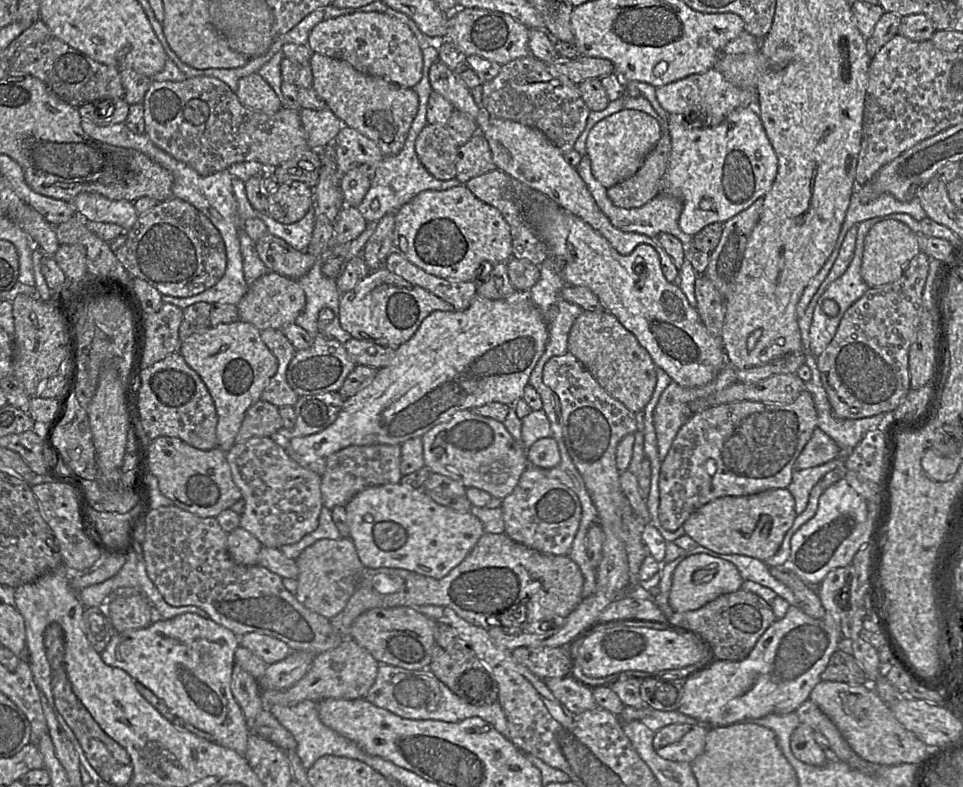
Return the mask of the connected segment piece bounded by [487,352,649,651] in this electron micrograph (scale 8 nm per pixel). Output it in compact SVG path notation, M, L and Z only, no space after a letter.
M569 352L551 357L545 364L542 372L542 380L558 397L561 410L562 436L574 465L581 474L586 488L597 510L597 522L603 529L604 542L601 560L596 570L596 585L594 591L583 598L576 608L564 618L554 618L561 625L555 630L554 627L540 624L529 633L510 634L505 632L504 627L488 629L492 640L509 651L521 646L548 646L568 647L576 640L583 631L595 620L599 619L602 611L615 599L624 595L630 587L629 577L638 576L643 560L649 555L642 540L644 524L634 513L628 499L620 486L620 474L616 465L616 449L618 443L628 434L637 430L636 413L630 411L620 401L610 396L595 380L591 373Z

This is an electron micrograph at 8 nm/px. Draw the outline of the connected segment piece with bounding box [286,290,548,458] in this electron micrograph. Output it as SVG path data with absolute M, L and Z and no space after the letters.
M529 290L515 292L508 298L500 300L492 300L481 295L476 295L470 306L465 310L434 311L423 319L416 332L408 341L396 348L395 356L392 361L387 366L377 370L374 379L368 386L345 399L338 417L330 426L315 434L291 438L288 440L286 447L299 455L316 455L318 457L327 458L331 454L352 445L401 445L409 439L421 437L434 426L447 422L459 411L470 410L491 402L500 402L513 406L517 400L522 398L524 388L529 384L530 374L543 354L547 341L547 324L540 311L531 301Z

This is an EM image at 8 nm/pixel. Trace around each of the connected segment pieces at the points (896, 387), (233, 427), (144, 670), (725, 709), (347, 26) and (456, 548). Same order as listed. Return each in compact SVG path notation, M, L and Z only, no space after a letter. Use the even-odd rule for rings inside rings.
M919 251L899 279L869 288L843 314L833 339L816 357L836 417L860 419L892 412L910 391L908 351L924 311L922 293L928 271L928 256Z
M240 320L219 324L194 333L180 342L177 351L183 356L189 367L200 376L213 399L217 413L216 447L227 452L235 443L245 412L260 400L262 391L276 374L278 360L262 341L260 330L252 324Z
M194 613L152 622L136 630L116 632L100 653L108 666L125 671L160 698L175 717L211 734L215 743L244 756L251 734L231 691L234 653L240 636Z
M853 566L838 567L831 570L816 588L826 614L816 619L805 614L799 607L790 606L785 616L777 619L761 635L748 656L738 661L717 659L712 665L684 683L681 705L677 711L697 720L699 724L709 727L728 726L738 722L758 719L769 714L788 714L807 699L813 688L821 681L830 657L838 650L842 639L841 611L847 604L848 585L853 576Z
M380 12L324 19L311 30L307 46L314 53L346 61L363 74L382 77L404 88L413 88L423 75L423 51L414 33L400 20Z
M399 483L369 487L356 494L344 507L349 538L366 568L401 568L440 579L461 563L486 533L483 523L471 511L460 512L438 504L425 489Z

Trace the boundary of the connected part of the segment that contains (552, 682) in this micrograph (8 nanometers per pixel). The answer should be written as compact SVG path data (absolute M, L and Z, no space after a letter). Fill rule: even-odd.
M570 676L545 680L547 687L557 700L573 713L595 709L592 686L582 684Z

